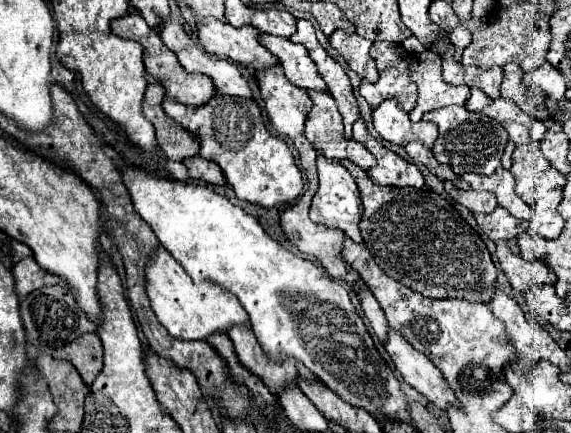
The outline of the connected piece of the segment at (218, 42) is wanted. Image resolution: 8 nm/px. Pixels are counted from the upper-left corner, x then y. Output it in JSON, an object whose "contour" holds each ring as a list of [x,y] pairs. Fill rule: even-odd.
{"contour":[[[196,17],[196,33],[204,51],[224,59],[232,59],[248,69],[264,69],[278,59],[258,43],[258,29],[252,25],[232,27],[216,17]]]}

